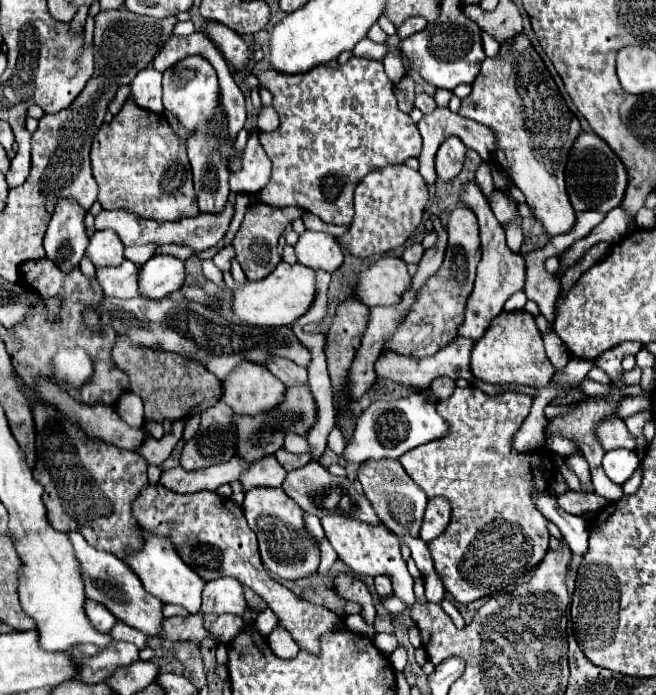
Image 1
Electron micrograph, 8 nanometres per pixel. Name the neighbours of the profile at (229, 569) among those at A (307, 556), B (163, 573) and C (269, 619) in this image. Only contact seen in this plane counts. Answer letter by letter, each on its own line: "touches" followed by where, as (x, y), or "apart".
A: touches (256, 539)
B: touches (176, 551)
C: touches (274, 613)

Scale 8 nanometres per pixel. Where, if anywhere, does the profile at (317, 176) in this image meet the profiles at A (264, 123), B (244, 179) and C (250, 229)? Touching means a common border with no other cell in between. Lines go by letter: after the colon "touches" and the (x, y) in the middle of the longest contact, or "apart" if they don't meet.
A: touches (279, 121)
B: touches (270, 161)
C: touches (280, 207)

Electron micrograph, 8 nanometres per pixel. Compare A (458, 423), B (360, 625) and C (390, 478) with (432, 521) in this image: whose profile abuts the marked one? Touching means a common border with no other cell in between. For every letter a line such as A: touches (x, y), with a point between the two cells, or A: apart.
A: touches (449, 517)
B: apart
C: touches (423, 517)

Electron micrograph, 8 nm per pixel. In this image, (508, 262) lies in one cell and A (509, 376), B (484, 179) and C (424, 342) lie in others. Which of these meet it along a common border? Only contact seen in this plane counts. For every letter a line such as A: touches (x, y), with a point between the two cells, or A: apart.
A: touches (489, 325)
B: touches (480, 190)
C: touches (476, 266)

